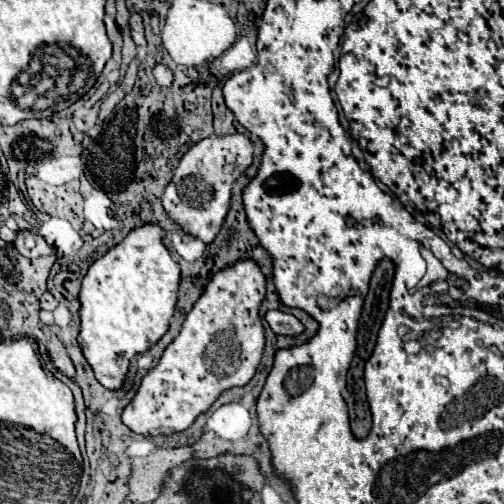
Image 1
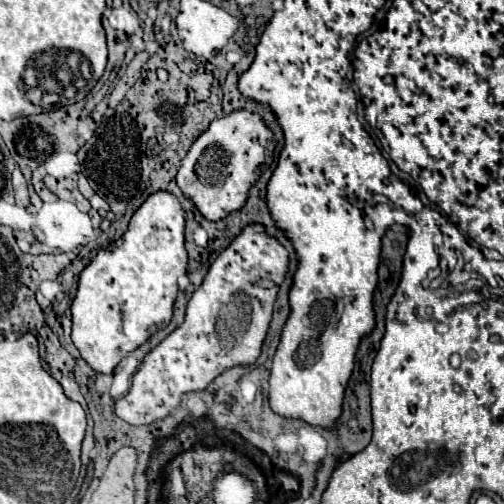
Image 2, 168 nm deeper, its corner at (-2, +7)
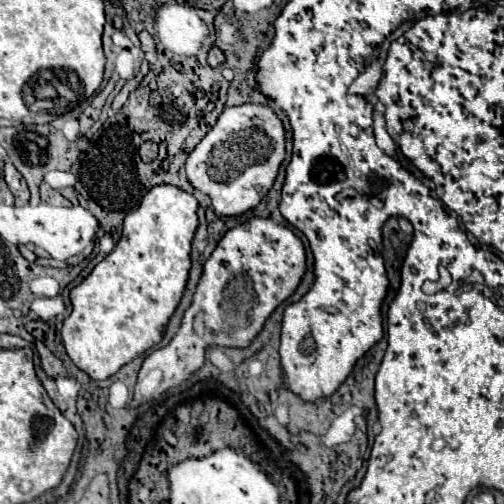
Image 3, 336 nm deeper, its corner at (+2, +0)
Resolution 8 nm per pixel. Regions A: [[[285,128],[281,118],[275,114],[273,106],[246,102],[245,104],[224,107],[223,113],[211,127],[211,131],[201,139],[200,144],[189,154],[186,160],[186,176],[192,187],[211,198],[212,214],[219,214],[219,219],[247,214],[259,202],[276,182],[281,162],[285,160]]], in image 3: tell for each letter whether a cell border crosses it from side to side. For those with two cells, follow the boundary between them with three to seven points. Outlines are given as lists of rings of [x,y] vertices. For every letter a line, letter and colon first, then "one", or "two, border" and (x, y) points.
A: one

